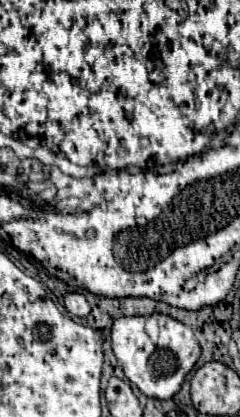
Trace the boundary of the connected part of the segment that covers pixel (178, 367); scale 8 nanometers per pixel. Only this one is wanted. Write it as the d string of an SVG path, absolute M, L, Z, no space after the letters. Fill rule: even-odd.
M137 315L137 317L119 317L113 321L113 353L123 367L125 377L139 387L141 393L147 397L155 399L171 399L179 389L185 379L185 375L195 367L201 347L195 337L195 333L183 325L181 321L169 317L169 315L155 315L159 321L159 333L151 337L145 329L147 317Z

